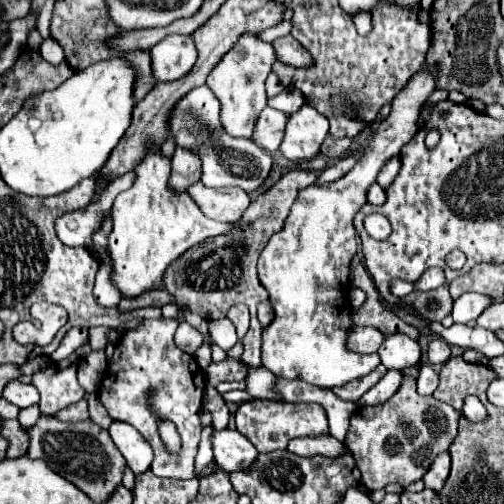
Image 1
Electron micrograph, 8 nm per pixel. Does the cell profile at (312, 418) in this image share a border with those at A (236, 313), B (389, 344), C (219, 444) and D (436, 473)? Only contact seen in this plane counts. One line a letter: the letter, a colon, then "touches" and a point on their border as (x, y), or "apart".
A: apart
B: apart
C: touches (248, 439)
D: apart

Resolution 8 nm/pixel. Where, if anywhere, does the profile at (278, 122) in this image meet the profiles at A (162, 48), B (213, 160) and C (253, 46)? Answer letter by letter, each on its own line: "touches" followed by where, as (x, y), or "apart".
A: apart
B: touches (259, 146)
C: touches (255, 120)

